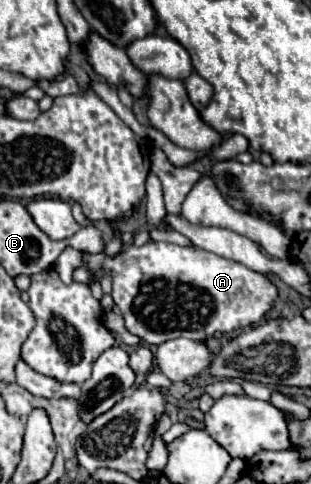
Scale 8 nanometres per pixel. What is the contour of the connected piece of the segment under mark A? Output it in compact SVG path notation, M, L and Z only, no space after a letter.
M147 242L143 246L129 244L117 256L107 256L103 252L99 254L83 252L83 264L73 270L73 280L89 286L93 278L101 280L103 270L107 270L113 278L111 296L125 318L127 332L155 346L171 338L179 338L179 336L191 338L191 340L207 340L215 332L231 334L235 330L241 330L245 326L259 322L265 316L265 312L271 308L273 300L277 298L277 288L267 276L257 274L245 268L243 264L225 260L217 254L205 252L195 246L183 248L183 246L169 244L169 242Z

